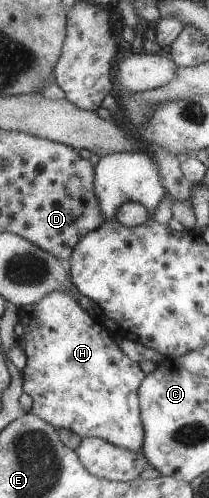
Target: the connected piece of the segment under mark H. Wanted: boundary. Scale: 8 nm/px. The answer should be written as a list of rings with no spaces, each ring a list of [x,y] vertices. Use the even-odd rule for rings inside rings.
[[[54,291],[38,304],[19,307],[18,317],[23,325],[23,334],[17,339],[17,345],[27,356],[27,364],[22,370],[22,392],[33,399],[31,413],[58,429],[74,431],[83,439],[104,439],[124,449],[142,453],[146,437],[138,391],[147,374],[138,362],[120,349],[103,323],[78,303],[78,297],[72,291]]]

